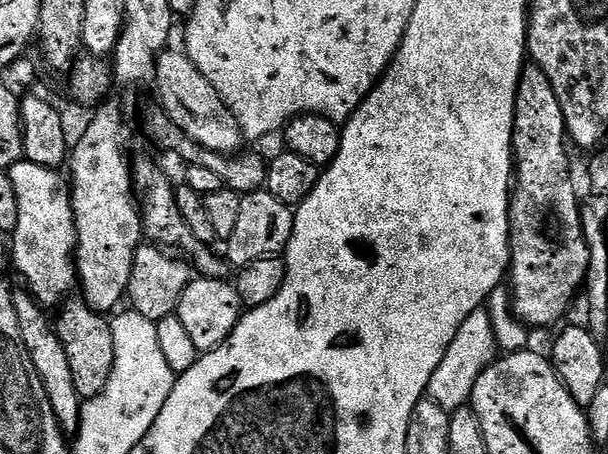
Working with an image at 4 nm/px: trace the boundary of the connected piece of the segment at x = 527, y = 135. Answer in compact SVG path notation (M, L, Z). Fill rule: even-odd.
M534 63L524 64L517 83L515 100L515 135L513 138L513 188L511 190L511 267L509 288L515 316L532 330L546 325L558 326L571 300L580 296L589 271L589 247L583 238L581 204L575 181L571 178L571 161L567 158L569 138L561 102L549 75Z

